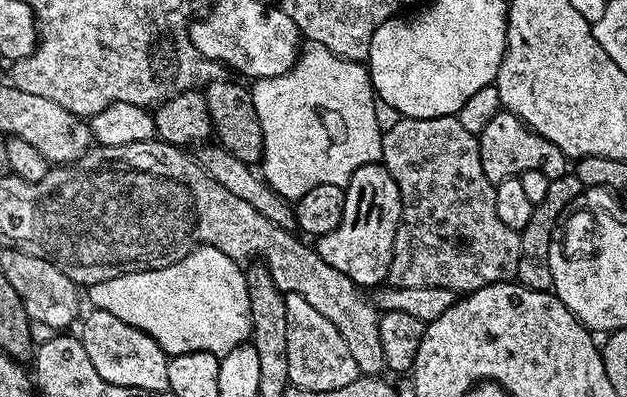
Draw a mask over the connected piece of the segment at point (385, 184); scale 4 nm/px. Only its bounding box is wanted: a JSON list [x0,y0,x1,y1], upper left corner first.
[316,162,402,289]

